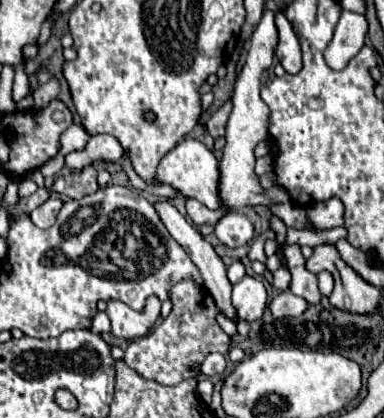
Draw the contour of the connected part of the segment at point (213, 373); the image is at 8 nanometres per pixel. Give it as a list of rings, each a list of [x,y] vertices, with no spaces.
[[[211,353],[201,363],[201,373],[209,379],[215,379],[217,375],[223,375],[225,371],[225,357],[221,353]]]

